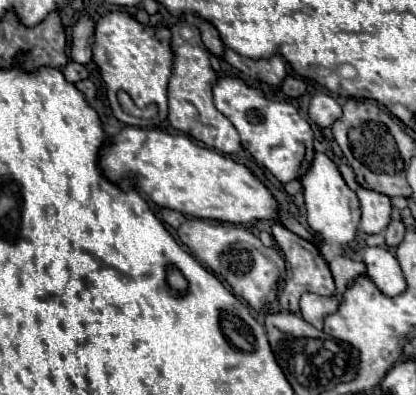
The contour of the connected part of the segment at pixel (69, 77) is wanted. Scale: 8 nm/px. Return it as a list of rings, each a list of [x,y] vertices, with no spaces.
[[[70,61],[70,63],[62,69],[62,75],[64,75],[66,81],[70,81],[70,83],[88,79],[88,71],[86,71],[86,67],[80,65],[80,63],[74,63],[74,61]]]

